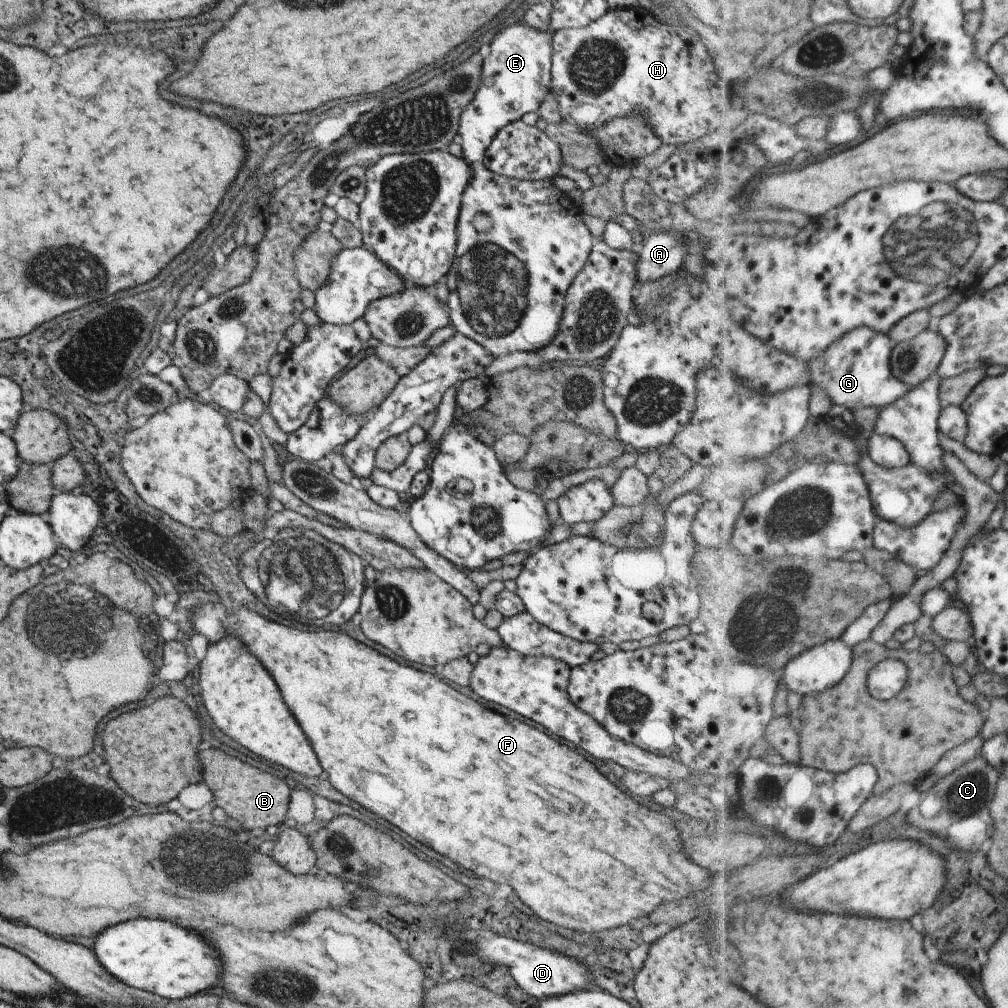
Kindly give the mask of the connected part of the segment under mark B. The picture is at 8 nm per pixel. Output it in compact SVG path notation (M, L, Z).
M210 748L200 752L200 758L204 766L204 780L214 792L216 804L225 810L228 816L238 820L254 834L257 831L261 833L272 824L281 827L287 824L286 816L291 789L286 781L256 766L251 766L248 762L242 762L240 758L234 758L224 750Z

